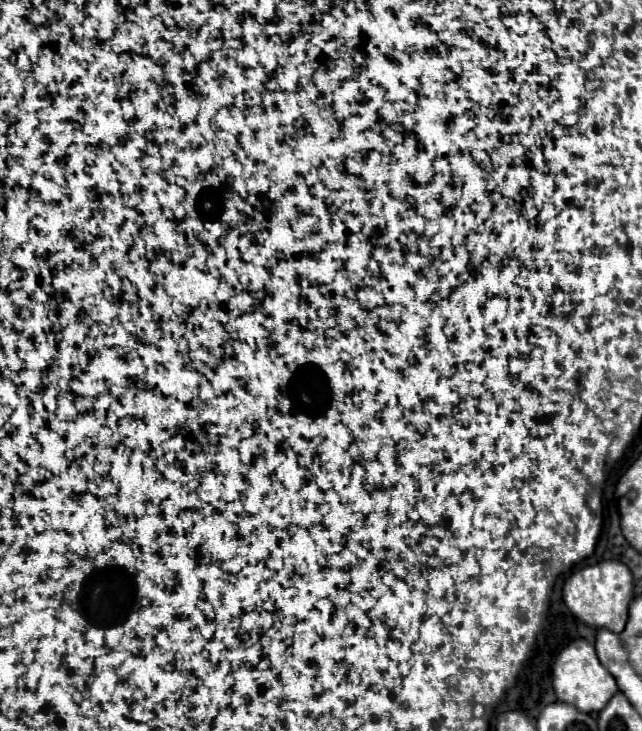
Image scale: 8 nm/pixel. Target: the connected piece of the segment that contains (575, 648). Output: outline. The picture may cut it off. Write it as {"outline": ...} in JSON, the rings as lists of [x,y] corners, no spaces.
{"outline":[[[584,638],[570,642],[556,655],[551,676],[552,686],[558,700],[576,706],[580,712],[600,712],[606,706],[606,702],[610,700],[610,696],[614,696],[614,692],[618,692],[616,680],[600,664],[594,646]]]}

